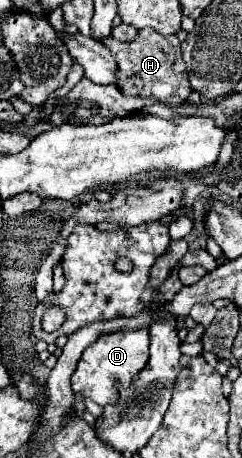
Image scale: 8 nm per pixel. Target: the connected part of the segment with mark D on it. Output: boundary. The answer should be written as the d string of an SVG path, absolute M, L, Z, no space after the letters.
M148 330L138 332L116 332L100 336L90 348L84 350L82 358L78 360L78 366L72 374L72 392L78 398L90 398L100 406L114 404L118 398L118 386L122 388L130 386L132 378L146 366L148 360Z

